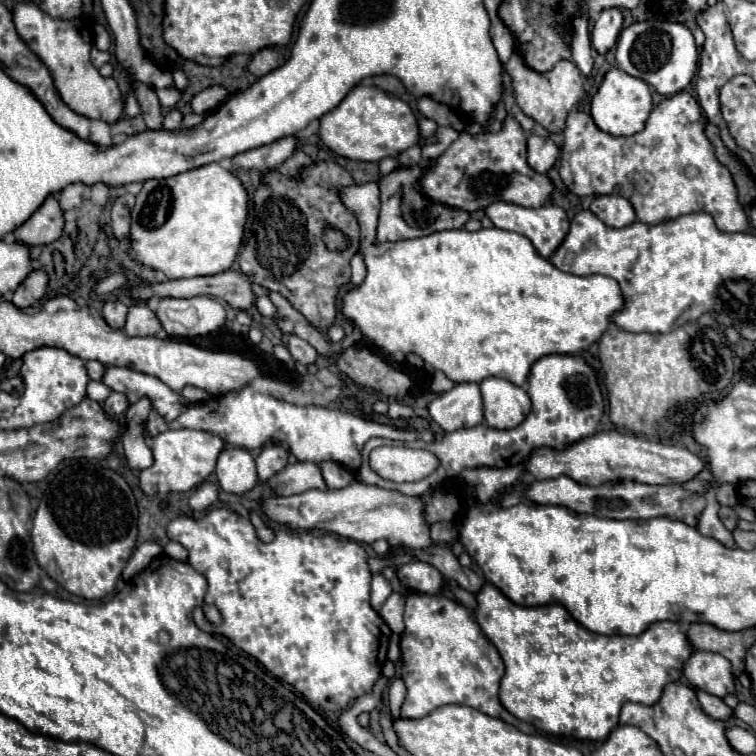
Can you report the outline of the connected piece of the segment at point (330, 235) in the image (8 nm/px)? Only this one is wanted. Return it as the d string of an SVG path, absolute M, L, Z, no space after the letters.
M327 229L325 235L323 235L323 239L325 239L325 243L327 243L329 249L339 251L339 249L345 249L345 247L347 247L347 239L345 239L345 235L339 233L339 231L335 231L335 229Z

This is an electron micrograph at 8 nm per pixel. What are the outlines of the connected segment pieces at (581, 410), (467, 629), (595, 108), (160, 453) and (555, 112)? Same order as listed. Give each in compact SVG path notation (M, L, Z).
M545 355L537 359L529 371L527 379L527 393L531 397L531 413L525 417L525 421L513 429L493 429L487 425L475 425L469 429L457 429L453 433L445 433L443 441L439 443L403 443L403 447L411 449L425 449L431 451L439 459L439 467L427 475L421 481L415 483L393 483L383 477L379 477L371 465L369 465L369 453L375 447L381 445L395 445L389 439L369 439L363 447L363 465L357 471L357 479L367 485L377 485L383 489L399 491L409 497L421 497L429 489L435 489L443 483L443 479L457 477L467 467L513 467L521 465L529 453L537 447L555 447L561 449L569 443L575 443L583 437L589 437L595 433L599 419L603 415L603 395L599 387L599 379L595 369L579 355Z
M405 591L405 631L401 633L401 677L407 685L407 697L401 715L419 719L441 705L467 705L481 713L495 715L523 733L535 733L531 723L519 721L499 703L499 681L503 661L493 643L481 633L469 611L447 595L427 595Z
M611 67L605 73L597 93L591 99L591 117L595 125L609 135L615 135L615 137L617 135L635 135L643 129L651 113L651 107L653 103L651 103L651 91L647 83L637 77L631 77L629 73L623 73L619 67Z
M169 429L165 433L159 433L157 437L153 437L155 463L149 469L143 469L139 475L141 491L147 495L167 495L173 491L189 491L203 485L215 471L215 461L223 449L225 441L221 437L215 437L215 433L197 429Z
M515 53L507 63L507 73L513 79L515 101L523 109L523 113L533 117L549 133L561 133L565 127L567 113L583 97L583 81L581 81L581 71L577 69L577 65L573 61L563 59L563 61L557 61L551 71L535 73L535 69L527 69L527 65L523 65L523 57Z

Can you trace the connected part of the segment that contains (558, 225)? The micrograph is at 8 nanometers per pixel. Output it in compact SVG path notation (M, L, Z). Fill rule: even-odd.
M497 201L497 203L491 203L491 205L485 207L485 215L493 221L495 227L525 235L533 243L535 251L541 257L549 257L559 247L559 243L565 239L565 235L569 231L569 219L567 219L565 211L561 207L555 207L555 205L545 205L545 207L539 207L539 209L527 209L527 207L521 207L521 205Z

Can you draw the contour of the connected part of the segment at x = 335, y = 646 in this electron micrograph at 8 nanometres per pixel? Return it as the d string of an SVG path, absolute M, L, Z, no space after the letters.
M211 509L203 519L191 519L191 517L177 517L175 521L169 523L167 527L167 535L171 541L177 541L181 545L187 547L189 551L189 563L207 579L209 589L205 595L205 603L213 603L219 607L221 615L223 615L223 623L221 625L211 625L209 621L205 621L203 617L203 609L195 607L193 609L193 621L195 625L205 631L205 633L219 633L225 635L233 645L237 645L239 649L243 649L245 653L253 655L259 663L263 663L267 667L267 671L271 671L275 677L279 677L281 681L293 685L299 693L303 693L311 703L329 709L329 711L343 711L345 707L349 707L351 701L355 701L359 695L365 695L367 691L371 691L373 683L379 679L381 669L387 661L387 645L389 645L389 637L391 637L391 629L387 627L387 623L379 617L379 613L371 607L369 603L369 589L371 589L371 573L367 567L367 553L365 549L355 543L355 541L347 541L347 539L339 539L333 535L321 535L321 537L313 537L311 533L289 533L285 529L275 531L275 539L271 543L261 543L255 535L255 527L251 525L249 519L239 517L237 513L231 513L227 509Z

